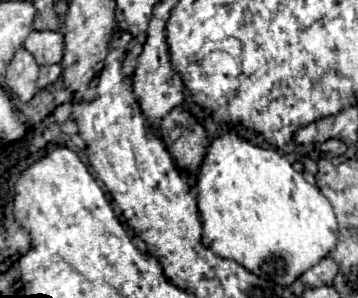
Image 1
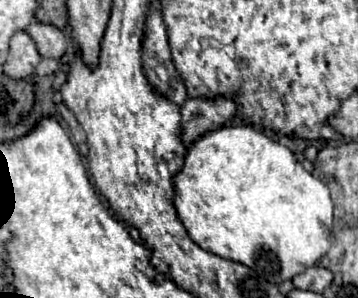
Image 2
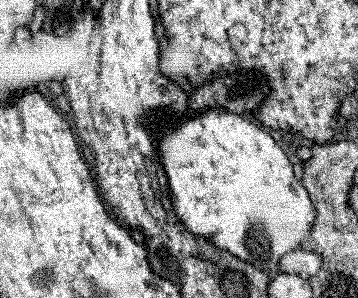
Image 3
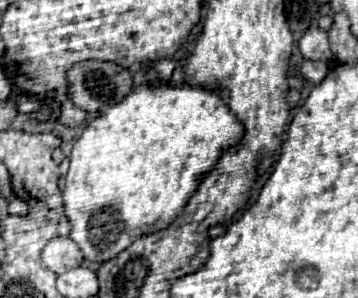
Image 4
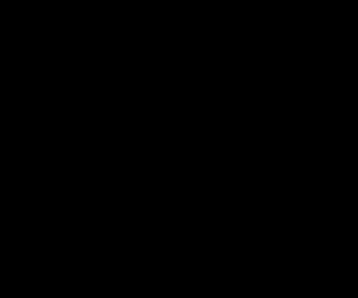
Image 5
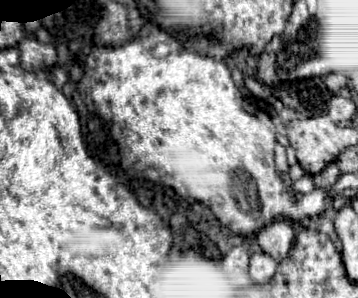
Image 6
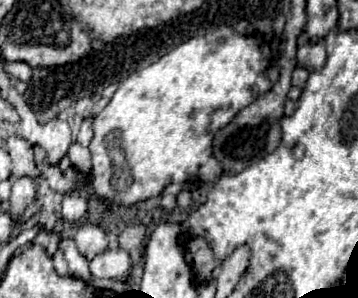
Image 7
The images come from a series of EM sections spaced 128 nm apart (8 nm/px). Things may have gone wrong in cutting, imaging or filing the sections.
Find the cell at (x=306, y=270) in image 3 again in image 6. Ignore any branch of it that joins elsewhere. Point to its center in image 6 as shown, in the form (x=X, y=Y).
(x=277, y=240)

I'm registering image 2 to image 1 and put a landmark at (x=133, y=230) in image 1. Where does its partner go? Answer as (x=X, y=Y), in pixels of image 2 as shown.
(x=127, y=224)

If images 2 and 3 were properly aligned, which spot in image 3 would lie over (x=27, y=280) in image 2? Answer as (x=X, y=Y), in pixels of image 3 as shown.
(x=22, y=291)

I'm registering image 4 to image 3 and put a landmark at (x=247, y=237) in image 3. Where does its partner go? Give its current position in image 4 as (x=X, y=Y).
(x=109, y=238)

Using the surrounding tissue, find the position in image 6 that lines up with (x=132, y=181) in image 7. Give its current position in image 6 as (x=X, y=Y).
(x=225, y=182)

